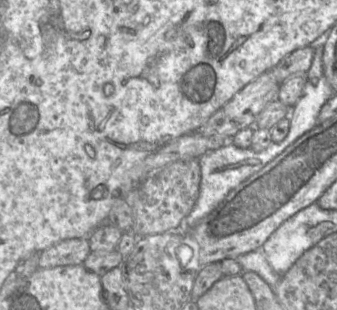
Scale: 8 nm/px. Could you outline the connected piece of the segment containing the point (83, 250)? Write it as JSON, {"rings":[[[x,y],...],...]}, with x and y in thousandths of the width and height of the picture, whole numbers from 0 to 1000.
{"rings":[[[261,765],[196,771],[119,816],[116,865],[240,855],[270,813]]]}

